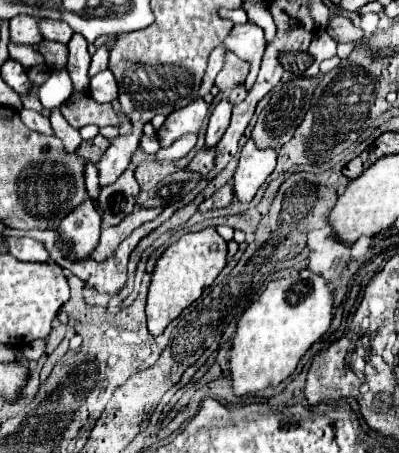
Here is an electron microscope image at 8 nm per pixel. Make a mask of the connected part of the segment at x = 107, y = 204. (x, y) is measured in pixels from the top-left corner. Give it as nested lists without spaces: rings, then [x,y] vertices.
[[[128,167],[112,185],[100,187],[98,209],[102,213],[102,223],[118,225],[126,215],[130,215],[138,193],[140,187],[134,179],[134,167]]]

